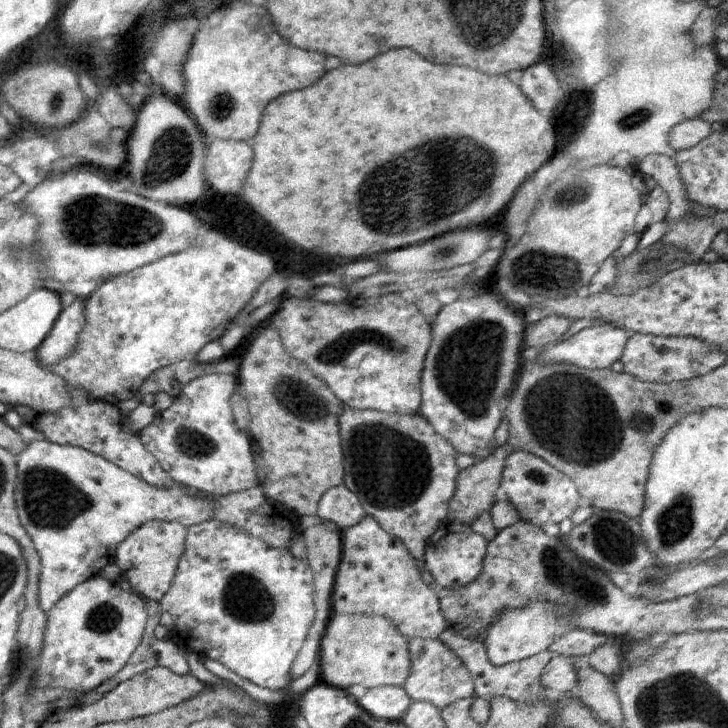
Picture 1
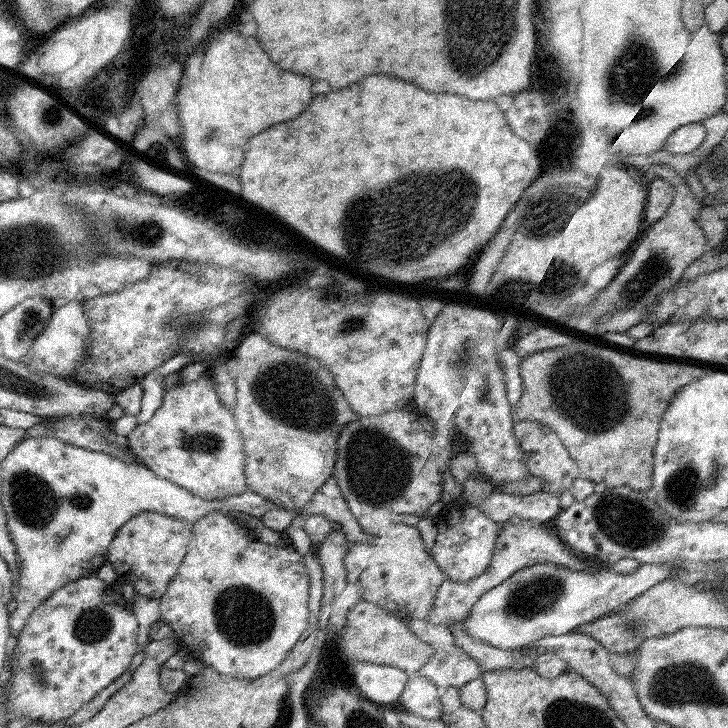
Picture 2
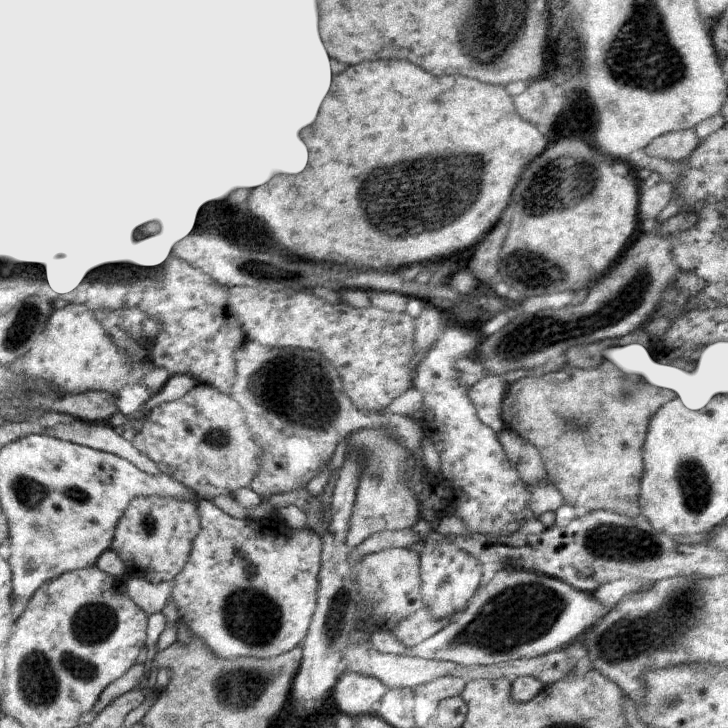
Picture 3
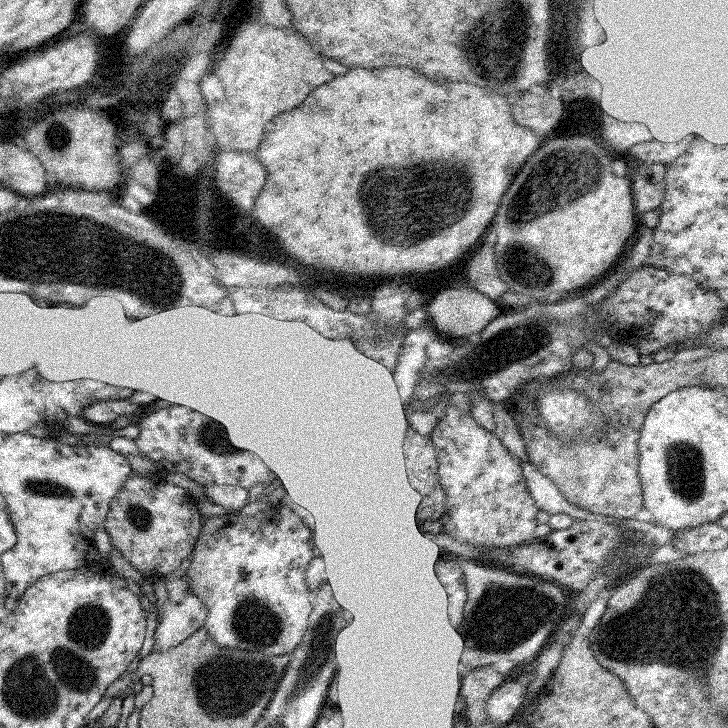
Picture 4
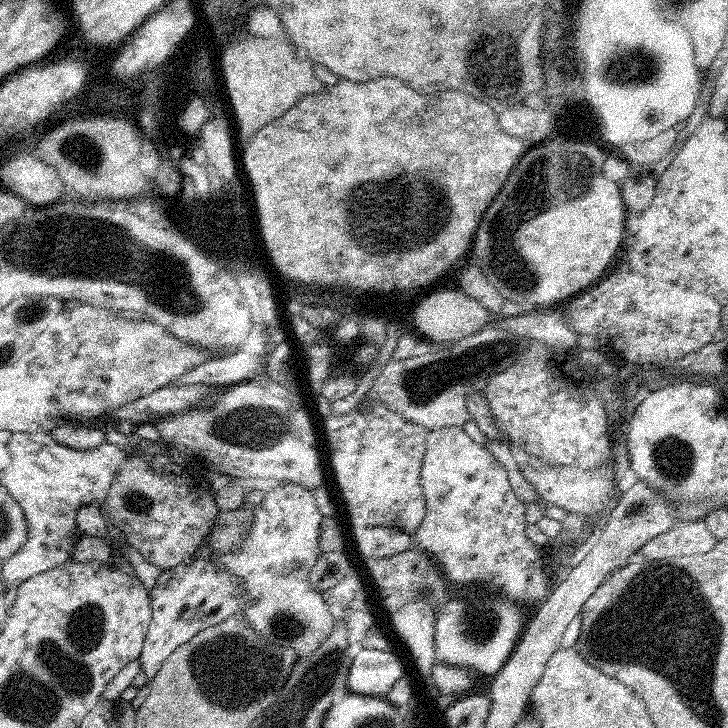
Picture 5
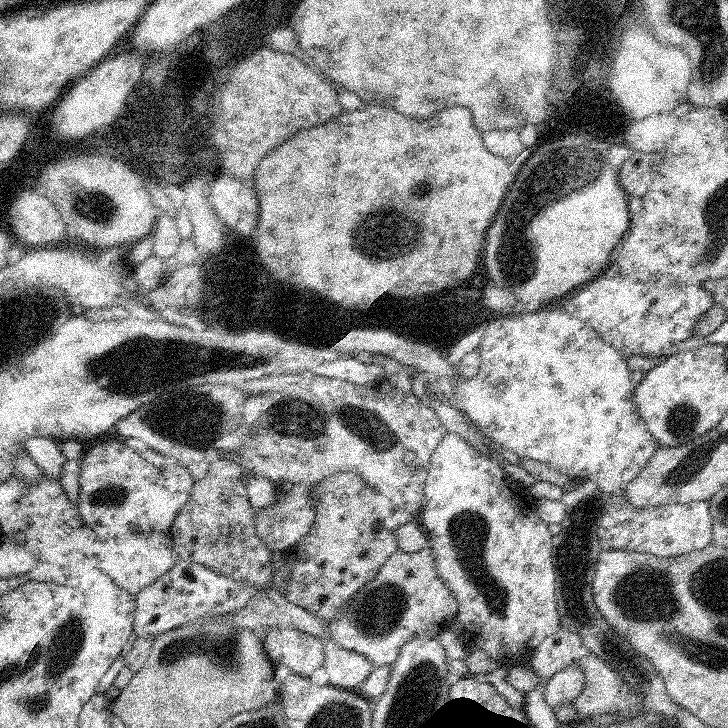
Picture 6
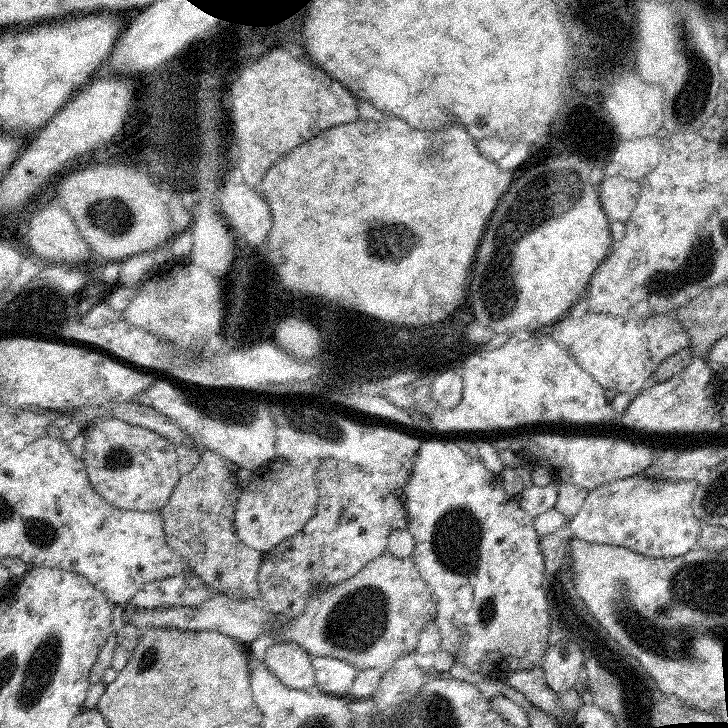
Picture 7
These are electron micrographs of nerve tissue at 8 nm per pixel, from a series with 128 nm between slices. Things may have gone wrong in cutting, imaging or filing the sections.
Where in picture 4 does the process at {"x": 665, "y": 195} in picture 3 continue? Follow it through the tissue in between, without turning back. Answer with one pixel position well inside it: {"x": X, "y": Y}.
{"x": 649, "y": 184}

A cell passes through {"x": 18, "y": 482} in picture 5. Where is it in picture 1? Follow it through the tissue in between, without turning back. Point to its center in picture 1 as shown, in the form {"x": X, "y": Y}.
{"x": 79, "y": 507}

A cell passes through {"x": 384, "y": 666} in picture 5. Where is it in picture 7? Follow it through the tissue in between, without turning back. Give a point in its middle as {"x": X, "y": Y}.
{"x": 335, "y": 678}

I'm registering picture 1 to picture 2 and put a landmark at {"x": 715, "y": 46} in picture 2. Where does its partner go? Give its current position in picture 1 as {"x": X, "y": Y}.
{"x": 711, "y": 49}

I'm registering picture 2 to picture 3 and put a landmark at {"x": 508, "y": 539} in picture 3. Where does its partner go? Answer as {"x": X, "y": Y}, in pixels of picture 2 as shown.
{"x": 520, "y": 518}

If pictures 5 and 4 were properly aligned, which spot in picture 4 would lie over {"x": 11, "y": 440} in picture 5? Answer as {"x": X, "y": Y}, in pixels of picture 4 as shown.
{"x": 5, "y": 442}

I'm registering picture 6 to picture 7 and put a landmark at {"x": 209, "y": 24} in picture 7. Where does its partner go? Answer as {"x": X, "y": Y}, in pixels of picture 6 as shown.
{"x": 201, "y": 27}

